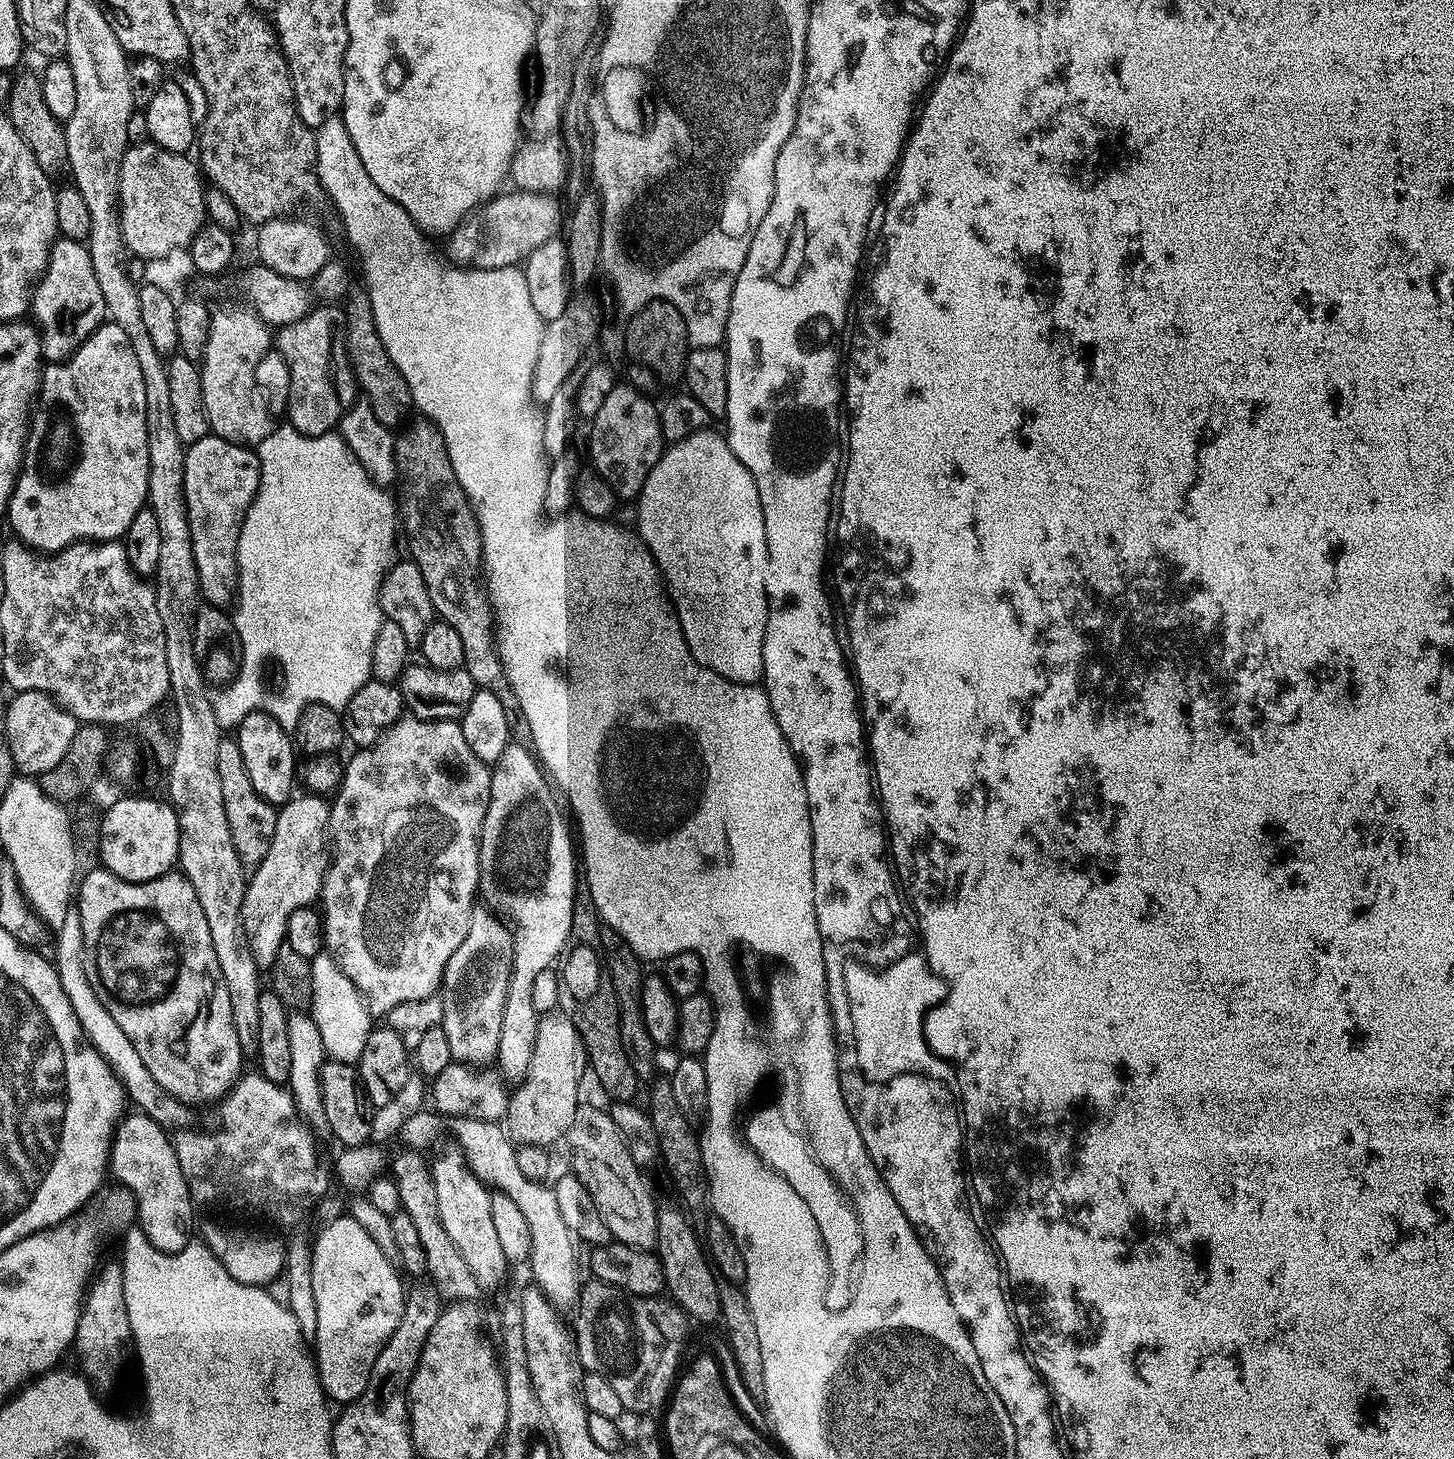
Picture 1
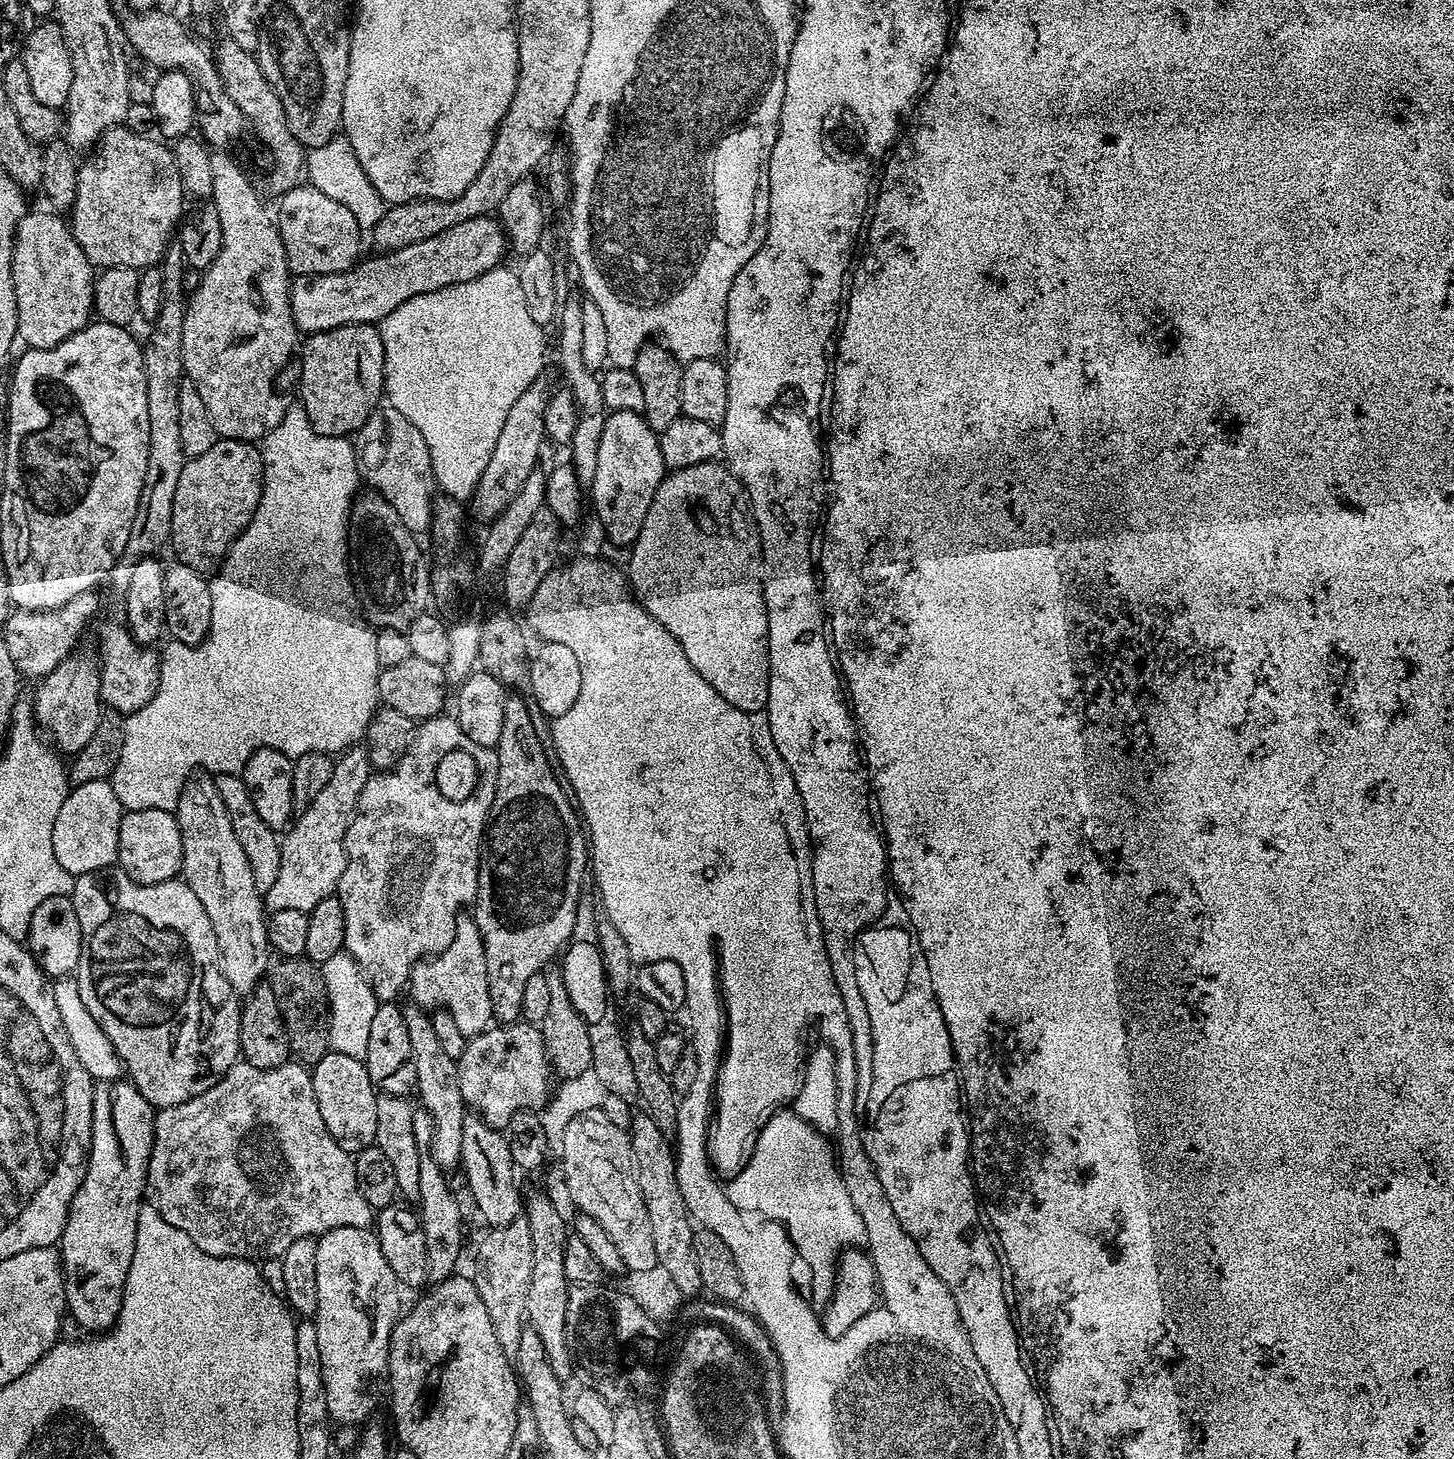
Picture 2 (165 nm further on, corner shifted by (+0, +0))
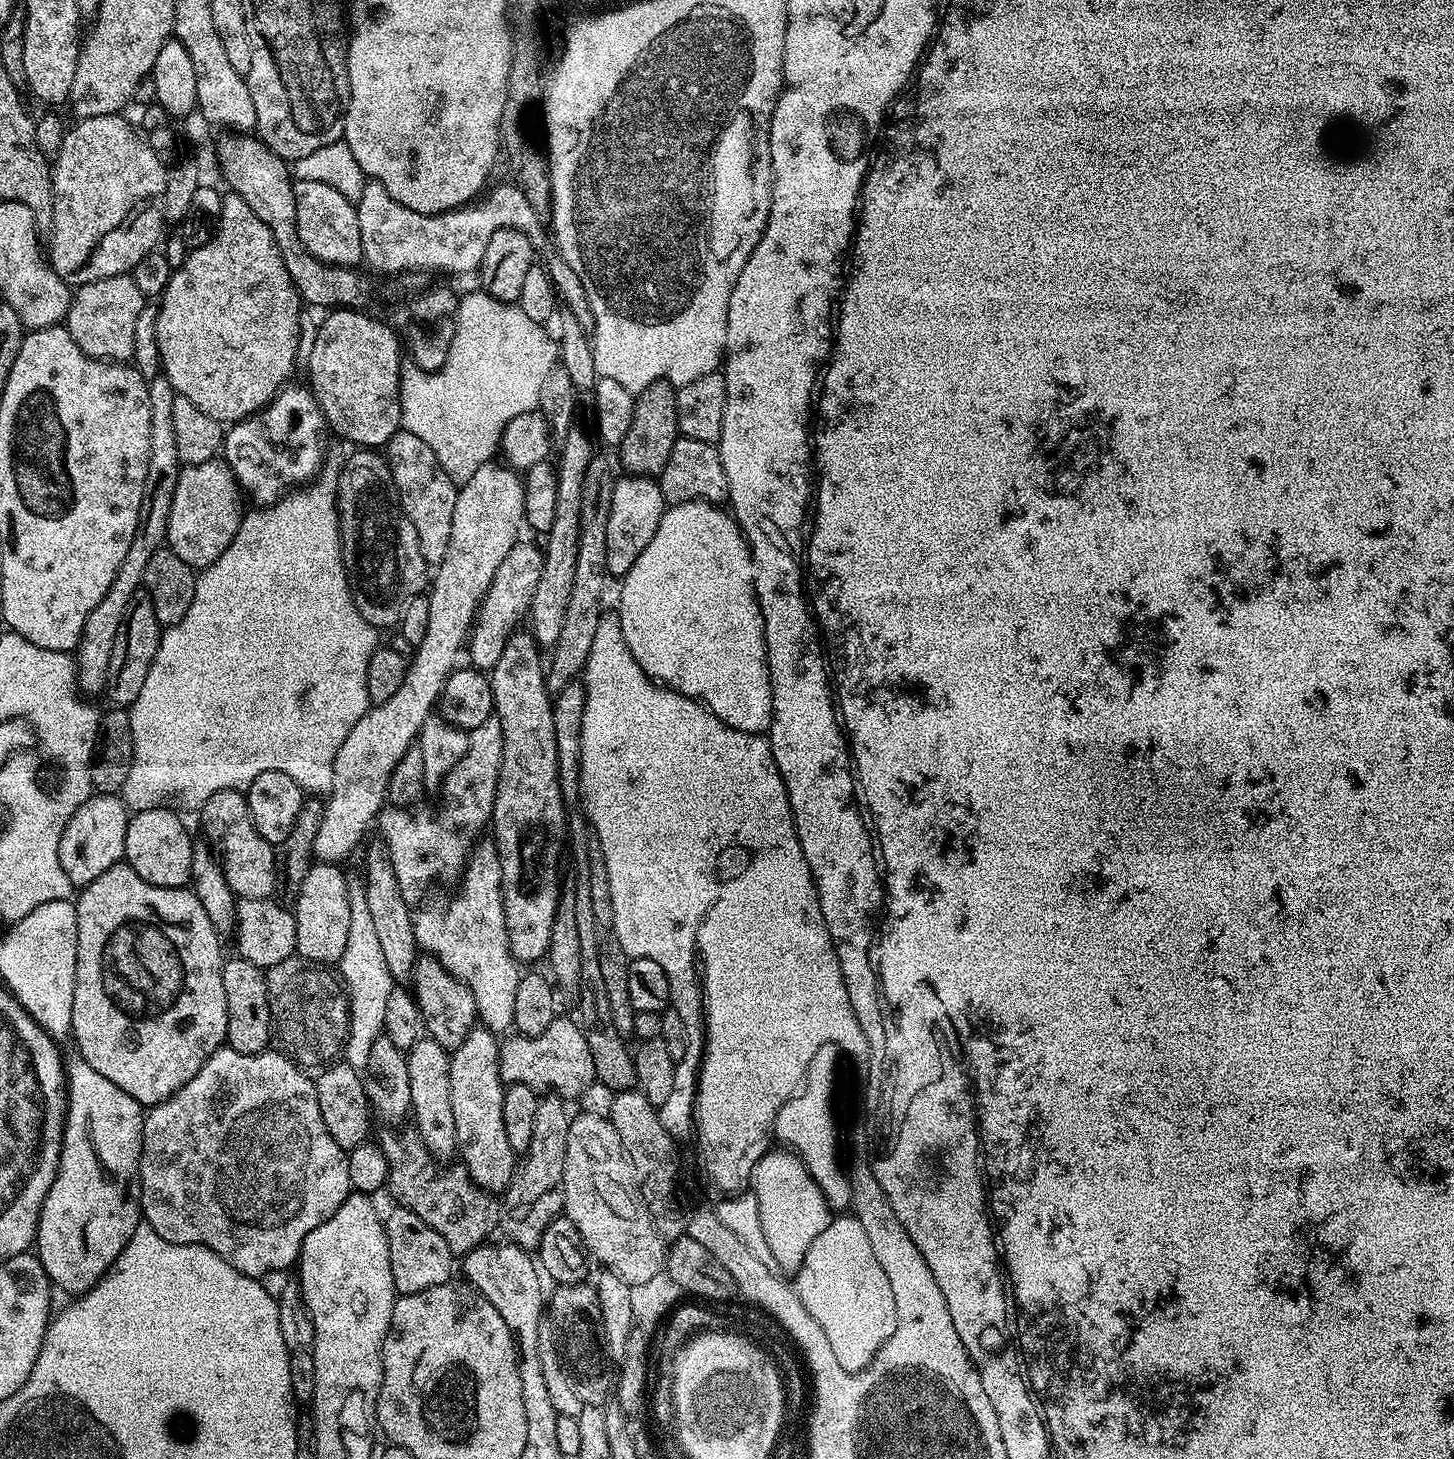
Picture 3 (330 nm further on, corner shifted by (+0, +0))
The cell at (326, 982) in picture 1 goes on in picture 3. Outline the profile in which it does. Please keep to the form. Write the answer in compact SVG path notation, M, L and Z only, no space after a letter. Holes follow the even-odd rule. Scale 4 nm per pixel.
M352 882L348 885L350 902L350 928L347 931L346 948L338 963L339 979L348 997L348 1040L344 1043L343 1059L350 1067L362 1070L366 1058L370 1058L370 1048L384 1031L386 1001L393 988L392 975L386 966L386 958L378 947L378 933L370 918L370 906L366 906L364 885Z

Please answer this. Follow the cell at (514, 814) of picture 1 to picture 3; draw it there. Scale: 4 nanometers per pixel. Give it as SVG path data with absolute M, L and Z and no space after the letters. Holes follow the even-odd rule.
M517 630L506 642L502 658L498 658L490 670L494 718L502 726L502 766L492 807L490 840L496 846L500 863L501 904L504 907L508 946L517 962L545 959L560 900L560 859L564 856L564 839L568 836L568 816L564 813L564 796L560 793L560 764L556 761L556 716L552 713L554 700L548 692L546 664L544 660L540 661L539 651L541 649L531 631Z

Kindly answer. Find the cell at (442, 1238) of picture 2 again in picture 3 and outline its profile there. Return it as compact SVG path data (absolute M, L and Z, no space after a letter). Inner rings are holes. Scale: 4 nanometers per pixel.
M421 1038L418 1042L414 1042L412 1048L407 1049L408 1069L410 1070L410 1102L412 1103L411 1119L416 1119L415 1135L420 1137L420 1141L426 1146L426 1150L437 1161L444 1162L448 1155L457 1151L456 1147L456 1131L454 1130L454 1106L450 1106L450 1052L449 1049L438 1046L438 1042L434 1042L431 1038Z

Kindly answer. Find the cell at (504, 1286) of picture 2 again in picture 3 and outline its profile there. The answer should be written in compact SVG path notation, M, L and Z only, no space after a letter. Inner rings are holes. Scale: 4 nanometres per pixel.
M548 1094L541 1099L538 1114L534 1117L534 1135L530 1138L526 1158L519 1161L508 1191L503 1193L500 1204L499 1231L509 1244L525 1250L539 1249L546 1226L554 1222L564 1210L564 1163L566 1138L570 1130L569 1106L560 1096Z

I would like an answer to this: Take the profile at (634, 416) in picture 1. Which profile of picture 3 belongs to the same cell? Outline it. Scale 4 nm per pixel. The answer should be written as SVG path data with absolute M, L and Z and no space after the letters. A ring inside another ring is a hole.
M624 474L612 485L609 516L606 518L606 568L607 575L623 578L638 562L638 556L646 546L650 546L650 538L654 538L654 530L658 530L660 520L666 511L666 501L659 483L650 476Z

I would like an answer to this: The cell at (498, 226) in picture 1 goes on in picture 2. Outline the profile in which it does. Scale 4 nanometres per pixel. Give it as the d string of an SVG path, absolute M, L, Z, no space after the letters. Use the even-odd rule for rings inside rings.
M492 216L470 218L470 222L458 222L458 226L450 226L450 230L442 230L442 234L434 234L434 238L426 238L426 242L414 242L414 246L402 246L402 250L394 250L383 254L372 254L372 257L361 259L355 268L338 274L322 274L321 276L297 276L290 284L290 310L301 333L329 332L347 324L376 324L385 320L402 302L415 296L430 294L434 290L442 290L451 284L465 284L477 280L492 268L501 267L506 252L506 237L499 219Z

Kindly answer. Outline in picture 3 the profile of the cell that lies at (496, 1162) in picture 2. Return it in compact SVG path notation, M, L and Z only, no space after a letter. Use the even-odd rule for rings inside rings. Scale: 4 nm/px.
M477 1026L472 1029L472 1032L466 1038L466 1042L460 1048L455 1049L450 1056L450 1106L454 1106L454 1130L456 1131L456 1147L458 1149L458 1156L461 1156L462 1167L468 1172L469 1178L473 1180L479 1188L484 1189L485 1192L493 1194L503 1194L508 1191L512 1175L516 1173L518 1167L517 1153L513 1152L510 1146L510 1141L506 1138L506 1126L502 1126L502 1098L504 1097L505 1085L500 1077L500 1047L498 1043L497 1033L489 1030L484 1026Z

